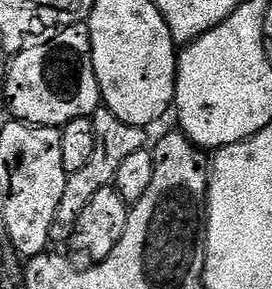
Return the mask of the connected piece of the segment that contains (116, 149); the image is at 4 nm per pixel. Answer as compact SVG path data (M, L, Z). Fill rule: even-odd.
M101 108L91 117L94 124L94 156L82 172L74 172L68 176L66 192L62 192L62 200L58 203L58 212L54 212L54 224L52 225L52 242L67 243L72 237L74 228L78 224L78 218L82 216L82 210L90 199L102 188L113 185L118 176L118 168L134 152L145 149L149 145L149 131L142 126L126 124L126 120L118 120L114 112L107 108Z

